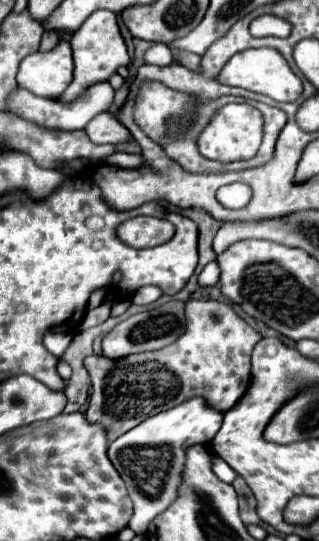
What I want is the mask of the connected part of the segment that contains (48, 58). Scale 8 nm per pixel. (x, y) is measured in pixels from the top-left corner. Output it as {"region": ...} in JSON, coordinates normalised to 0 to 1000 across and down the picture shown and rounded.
{"region":[[[191,74],[160,96],[110,96],[66,111],[53,152],[122,177],[185,181],[229,148],[229,107],[210,74]]]}

